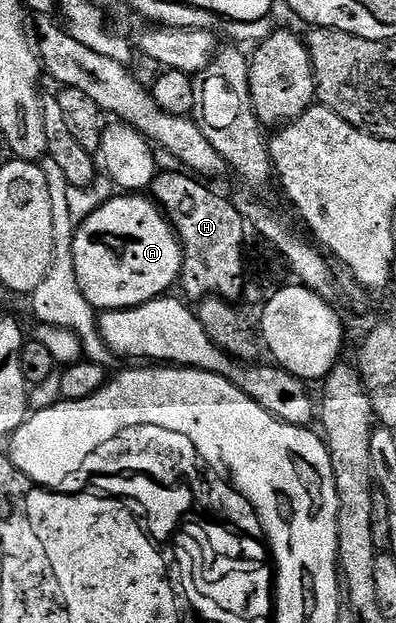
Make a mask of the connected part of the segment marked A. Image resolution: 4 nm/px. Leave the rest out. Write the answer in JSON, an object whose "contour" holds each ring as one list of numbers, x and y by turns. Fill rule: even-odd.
{"contour":[[124,192,119,196,109,198,90,217,83,219,75,227,72,239,72,267,76,273,76,283,82,296,86,296,88,303,98,312,125,310,167,295,171,291,168,289,179,283,183,268,183,248,160,206,151,197,136,192]]}

